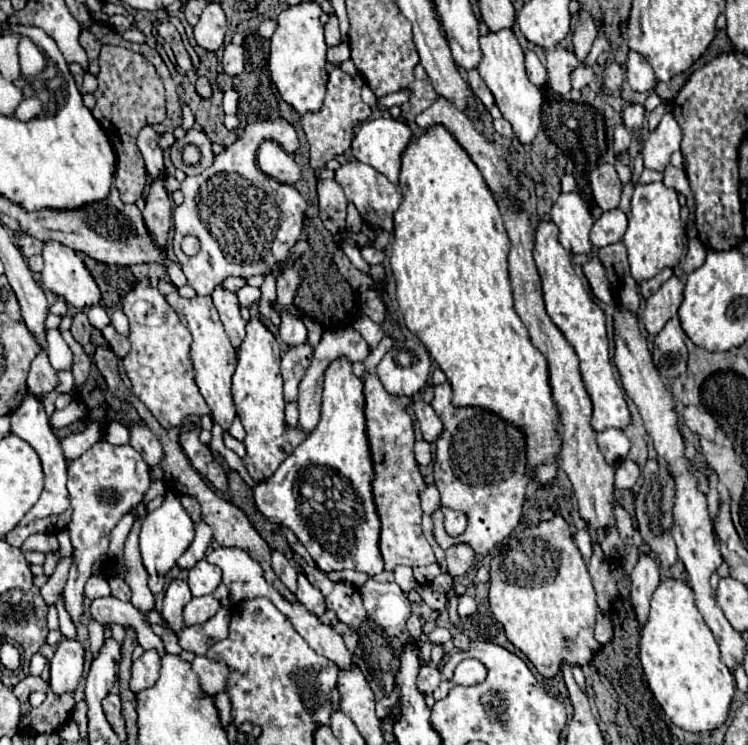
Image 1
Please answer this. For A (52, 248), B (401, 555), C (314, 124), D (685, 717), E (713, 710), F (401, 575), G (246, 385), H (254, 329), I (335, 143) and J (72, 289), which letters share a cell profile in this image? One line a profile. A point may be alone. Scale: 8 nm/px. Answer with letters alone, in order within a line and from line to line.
A J
B
C I
D E
F
G H

